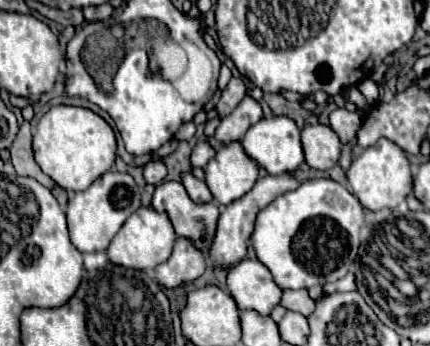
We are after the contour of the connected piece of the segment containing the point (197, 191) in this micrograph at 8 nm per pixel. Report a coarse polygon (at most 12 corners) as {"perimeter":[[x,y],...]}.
{"perimeter":[[191,171],[181,183],[195,203],[209,203],[211,191]]}

